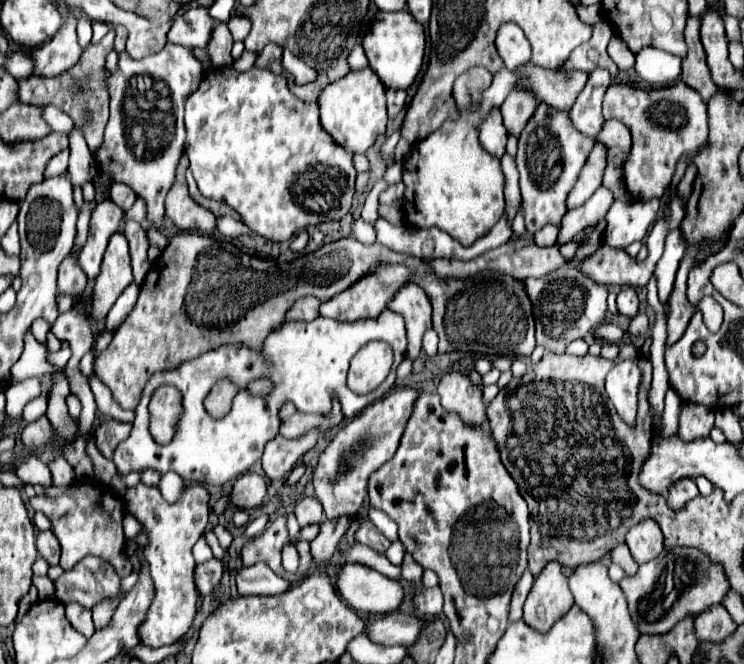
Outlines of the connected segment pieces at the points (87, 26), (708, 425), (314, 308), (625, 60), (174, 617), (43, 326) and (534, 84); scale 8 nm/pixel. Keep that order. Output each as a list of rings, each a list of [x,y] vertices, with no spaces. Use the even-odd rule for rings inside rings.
[[[81,16],[79,24],[77,24],[77,34],[79,34],[79,44],[81,46],[89,44],[89,40],[91,40],[91,20]]]
[[[685,404],[679,418],[679,436],[683,440],[695,440],[709,436],[713,428],[713,408],[699,404]]]
[[[305,296],[305,298],[299,298],[291,310],[287,312],[285,316],[285,322],[293,322],[293,320],[303,320],[303,322],[311,322],[317,318],[317,312],[319,312],[319,298],[315,296]]]
[[[614,36],[607,47],[607,52],[612,61],[623,70],[623,68],[633,68],[635,64],[635,56],[633,52],[627,48],[627,44],[618,36]]]
[[[139,484],[127,490],[125,502],[129,504],[135,518],[139,518],[139,521],[147,528],[149,546],[144,556],[147,556],[149,560],[151,578],[155,584],[153,604],[147,612],[145,624],[139,628],[141,642],[151,648],[169,646],[187,634],[197,612],[199,590],[193,578],[195,560],[193,560],[191,548],[207,526],[209,492],[201,484],[193,484],[183,490],[183,496],[179,496],[175,504],[167,504],[163,496],[159,496],[157,488]]]
[[[38,318],[32,323],[30,329],[34,337],[41,342],[41,344],[45,344],[45,342],[47,342],[47,333],[51,329],[51,324],[42,318]]]
[[[523,64],[517,72],[517,88],[535,92],[539,104],[559,110],[569,110],[587,82],[587,72],[581,70],[545,70],[533,64]]]

